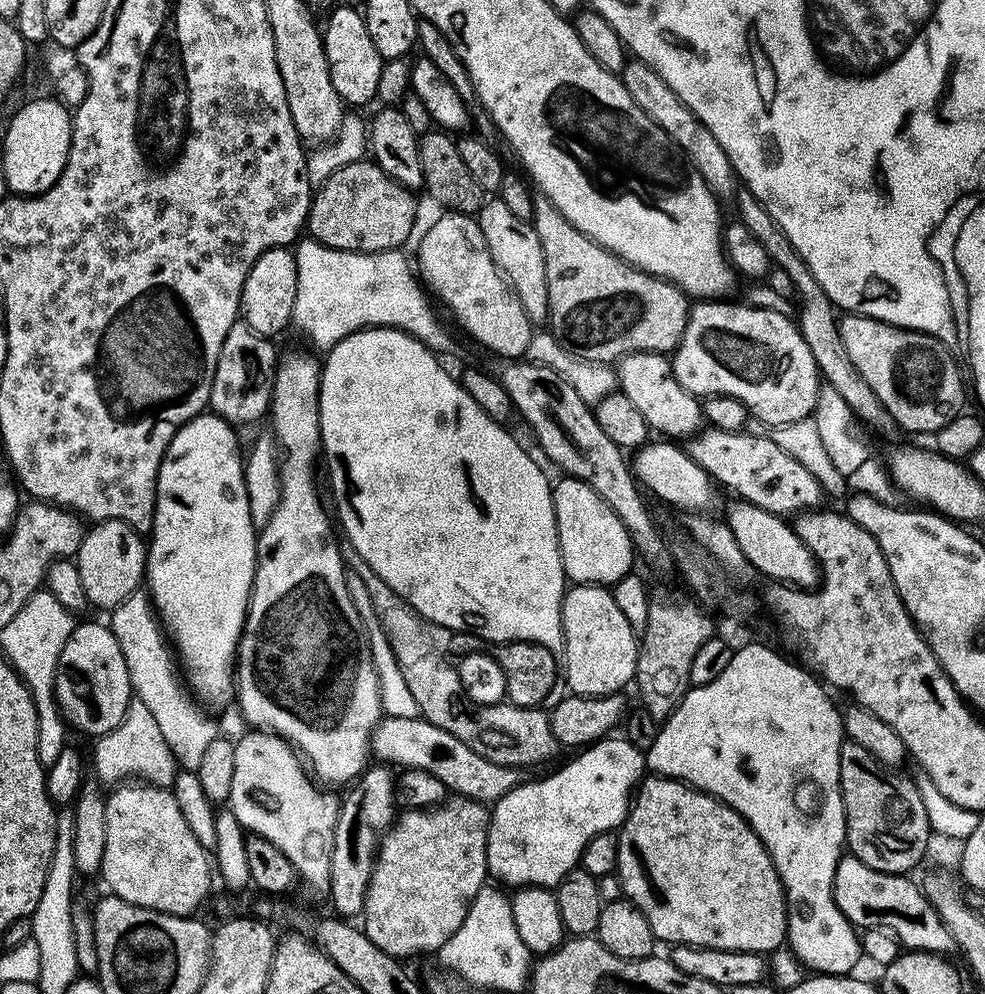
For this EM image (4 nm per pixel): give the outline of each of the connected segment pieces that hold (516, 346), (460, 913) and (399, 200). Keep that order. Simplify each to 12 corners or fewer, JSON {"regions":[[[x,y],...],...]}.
{"regions":[[[445,211],[416,256],[431,291],[496,356],[534,333],[479,219]],[[453,795],[380,837],[362,930],[439,953],[489,879],[490,812]],[[363,158],[315,189],[307,235],[347,252],[403,249],[413,189]]]}

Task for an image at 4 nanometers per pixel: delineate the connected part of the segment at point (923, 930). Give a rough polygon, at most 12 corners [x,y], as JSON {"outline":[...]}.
{"outline":[[841,855],[832,901],[901,949],[957,951],[919,883]]}

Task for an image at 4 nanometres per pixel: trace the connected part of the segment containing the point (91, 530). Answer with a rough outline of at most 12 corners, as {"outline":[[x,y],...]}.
{"outline":[[121,520],[87,529],[74,563],[94,609],[145,583],[148,550]]}

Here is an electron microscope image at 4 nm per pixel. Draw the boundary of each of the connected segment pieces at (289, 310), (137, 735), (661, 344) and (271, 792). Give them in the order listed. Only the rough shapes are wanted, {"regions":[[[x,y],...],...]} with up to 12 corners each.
{"regions":[[[266,250],[242,286],[240,316],[276,338],[292,324],[298,266]],[[133,698],[99,737],[97,781],[135,778],[171,789],[176,759],[158,722]],[[533,195],[547,323],[578,359],[675,352],[690,300]],[[275,732],[235,741],[227,807],[332,890],[341,797]]]}

